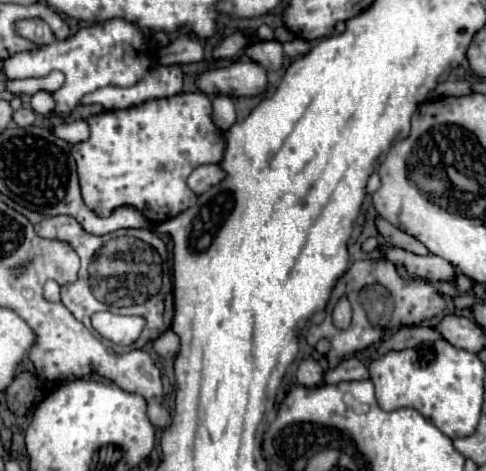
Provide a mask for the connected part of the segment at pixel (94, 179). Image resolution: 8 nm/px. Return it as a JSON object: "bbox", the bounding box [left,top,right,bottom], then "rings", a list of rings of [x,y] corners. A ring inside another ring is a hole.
{"bbox":[72,92,224,228],"rings":[[[180,92],[170,98],[148,100],[124,110],[106,110],[86,118],[90,138],[72,146],[72,156],[78,164],[78,178],[84,204],[98,216],[110,216],[120,206],[132,206],[144,214],[154,228],[180,212],[194,206],[198,196],[188,188],[186,180],[200,164],[218,164],[224,156],[224,132],[212,120],[212,102],[202,92]]]}

